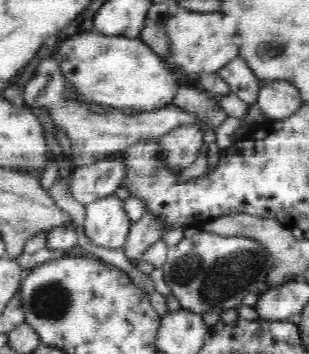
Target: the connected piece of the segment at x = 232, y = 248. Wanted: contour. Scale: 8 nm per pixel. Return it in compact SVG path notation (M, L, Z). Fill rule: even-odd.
M207 228L185 232L179 243L168 247L166 259L162 269L171 293L179 300L181 308L198 313L209 328L218 322L222 325L220 315L223 311L238 310L244 302L261 294L268 287L266 280L270 272L278 265L270 250L257 240L243 236L221 237Z

